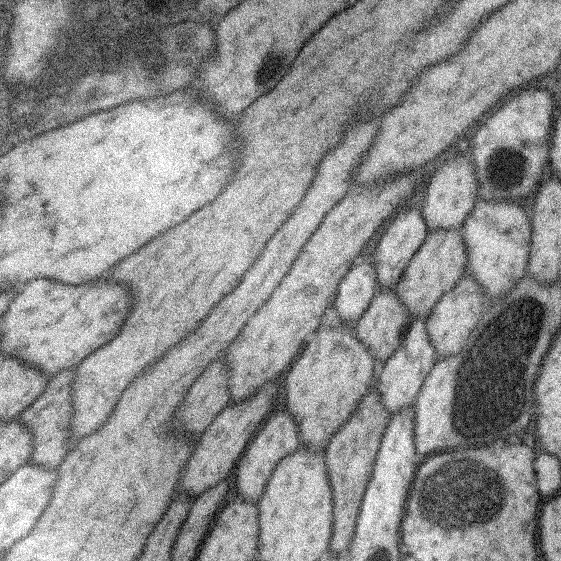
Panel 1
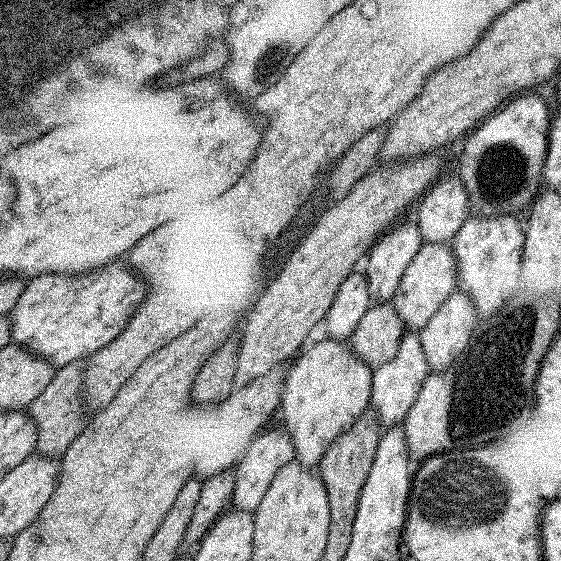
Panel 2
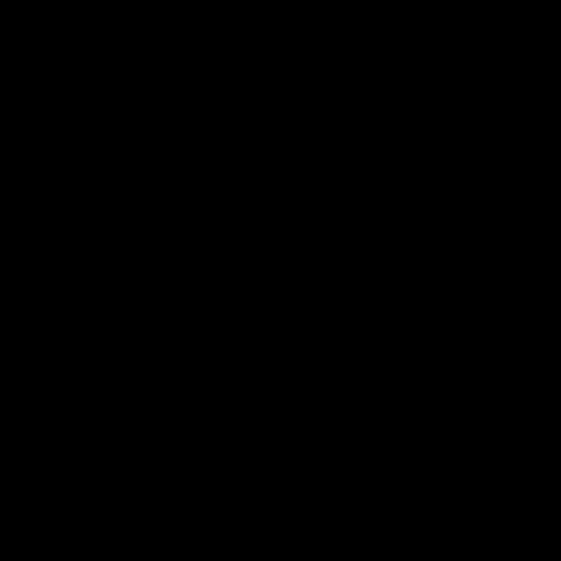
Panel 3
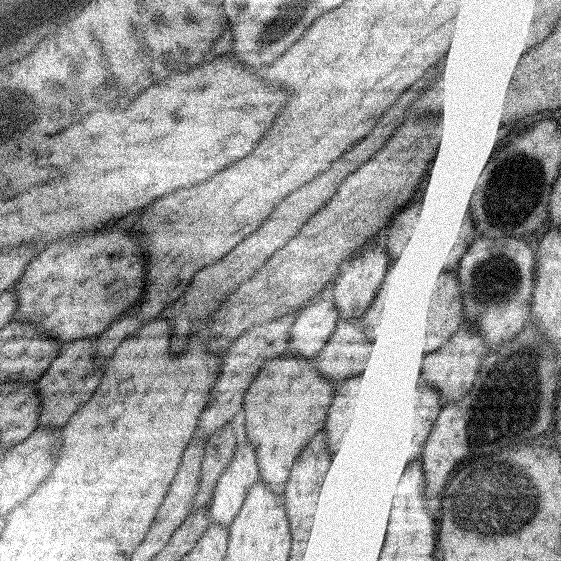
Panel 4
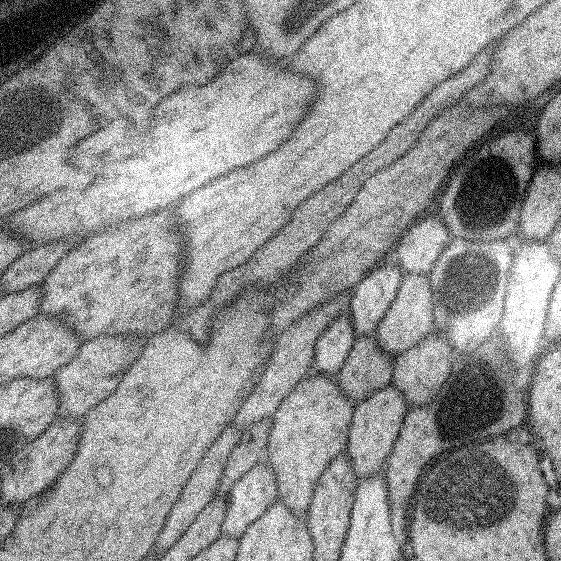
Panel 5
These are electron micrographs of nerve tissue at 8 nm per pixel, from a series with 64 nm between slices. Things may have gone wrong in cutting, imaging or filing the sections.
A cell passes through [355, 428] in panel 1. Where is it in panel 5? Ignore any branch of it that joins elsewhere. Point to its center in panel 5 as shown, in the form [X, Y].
[328, 517]

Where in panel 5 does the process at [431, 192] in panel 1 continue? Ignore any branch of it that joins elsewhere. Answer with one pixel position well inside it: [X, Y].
[422, 245]

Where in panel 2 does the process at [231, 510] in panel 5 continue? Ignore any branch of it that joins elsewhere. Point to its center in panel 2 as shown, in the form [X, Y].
[260, 462]

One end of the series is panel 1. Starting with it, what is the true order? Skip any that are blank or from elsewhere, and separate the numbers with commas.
1, 2, 4, 5

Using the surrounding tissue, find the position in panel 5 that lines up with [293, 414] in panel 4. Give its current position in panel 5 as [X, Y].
[322, 421]

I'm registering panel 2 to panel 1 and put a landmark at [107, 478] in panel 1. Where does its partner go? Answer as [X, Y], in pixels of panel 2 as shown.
[107, 478]

